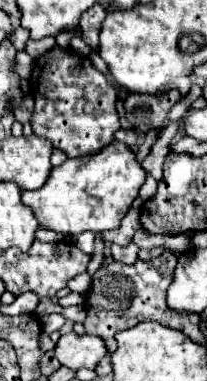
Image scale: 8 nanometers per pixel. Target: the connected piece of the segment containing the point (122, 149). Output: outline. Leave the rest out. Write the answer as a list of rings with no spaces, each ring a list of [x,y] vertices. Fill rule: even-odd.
[[[113,141],[95,155],[67,159],[63,165],[53,167],[41,189],[23,193],[23,203],[33,209],[43,229],[63,235],[79,235],[83,231],[103,233],[119,227],[143,181],[145,171],[135,161],[135,153],[125,143]]]

